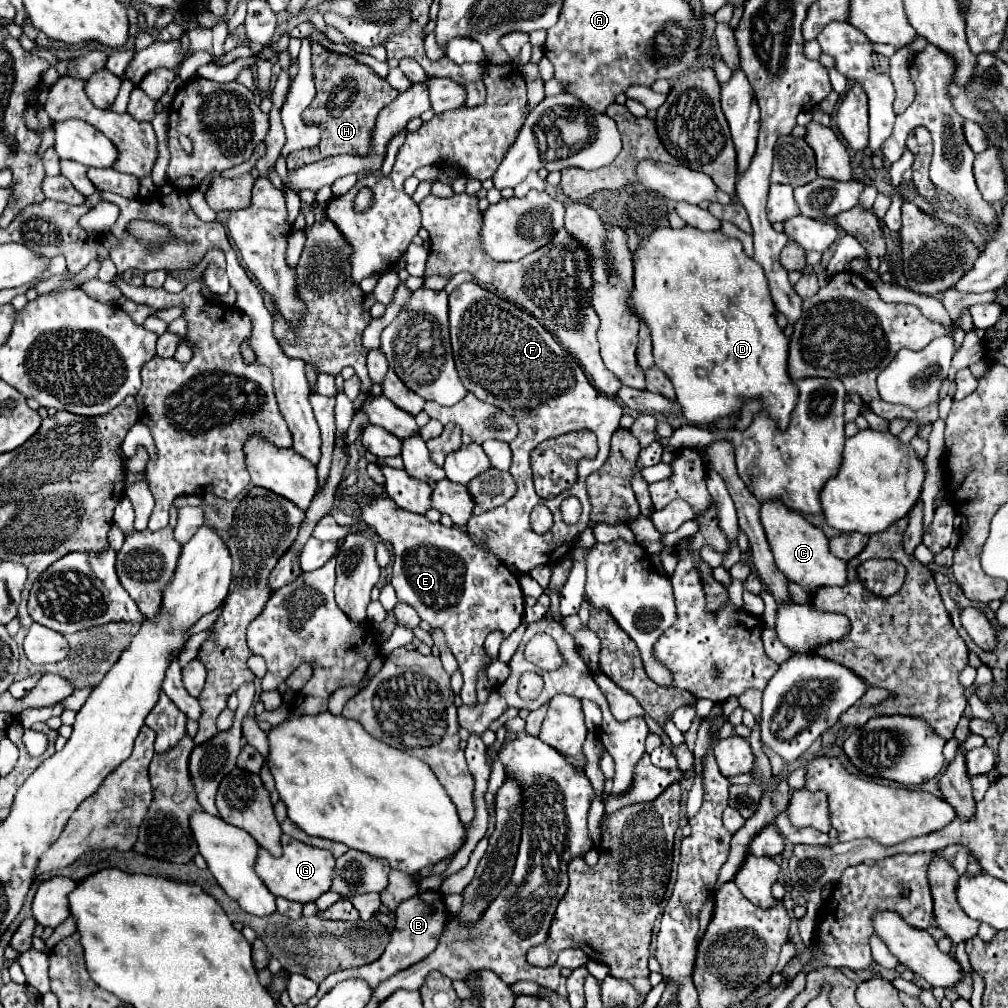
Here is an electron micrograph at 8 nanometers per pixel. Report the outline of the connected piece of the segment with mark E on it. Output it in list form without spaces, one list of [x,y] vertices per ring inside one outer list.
[[[383,497],[371,501],[369,505],[361,503],[361,517],[363,521],[379,533],[381,539],[389,541],[395,551],[393,561],[393,577],[391,585],[397,591],[397,599],[401,603],[411,605],[423,621],[431,627],[441,627],[445,631],[445,639],[449,649],[453,651],[459,669],[463,671],[463,689],[461,699],[463,703],[475,703],[475,677],[483,665],[489,665],[491,659],[485,655],[483,641],[491,631],[503,631],[505,637],[511,635],[521,619],[523,619],[523,591],[519,585],[517,575],[511,575],[509,569],[491,553],[487,551],[481,541],[473,541],[467,531],[461,527],[445,527],[441,523],[429,523],[423,515],[401,511],[391,499]]]

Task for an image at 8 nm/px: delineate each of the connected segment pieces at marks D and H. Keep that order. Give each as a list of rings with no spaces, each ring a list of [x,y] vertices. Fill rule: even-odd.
[[[685,225],[681,229],[673,229],[673,227],[657,227],[649,237],[643,237],[639,241],[637,251],[633,253],[633,291],[627,299],[627,307],[639,317],[639,321],[643,321],[649,329],[651,341],[653,341],[653,357],[655,357],[655,365],[667,373],[667,377],[671,379],[673,387],[677,389],[677,401],[683,407],[683,415],[687,417],[689,423],[693,425],[709,425],[721,417],[729,417],[729,415],[741,415],[741,405],[743,399],[749,397],[761,397],[763,399],[763,409],[767,413],[771,413],[771,417],[779,423],[779,427],[787,427],[789,423],[789,415],[797,403],[797,387],[791,383],[789,375],[787,375],[787,339],[783,335],[783,331],[777,327],[775,323],[775,305],[771,301],[771,293],[767,287],[767,279],[763,275],[763,269],[759,267],[759,263],[755,263],[755,259],[747,257],[741,241],[739,239],[729,239],[725,237],[721,231],[699,231],[691,225]]]
[[[313,41],[313,77],[317,95],[303,111],[303,123],[315,123],[321,129],[321,141],[315,149],[299,149],[287,155],[287,169],[301,167],[329,155],[359,155],[365,157],[371,149],[371,137],[375,131],[375,119],[387,103],[391,103],[399,91],[395,91],[383,77],[379,77],[367,65],[357,63],[349,55],[333,53]],[[367,87],[367,89],[365,89]]]

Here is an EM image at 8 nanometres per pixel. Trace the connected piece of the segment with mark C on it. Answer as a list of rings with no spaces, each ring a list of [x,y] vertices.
[[[779,499],[763,501],[759,515],[761,515],[763,529],[767,533],[769,547],[775,555],[775,563],[789,581],[801,585],[809,595],[821,585],[843,585],[843,583],[847,583],[845,563],[829,551],[827,537],[823,535],[821,529],[813,527],[799,513],[785,507],[785,503],[781,503]]]

